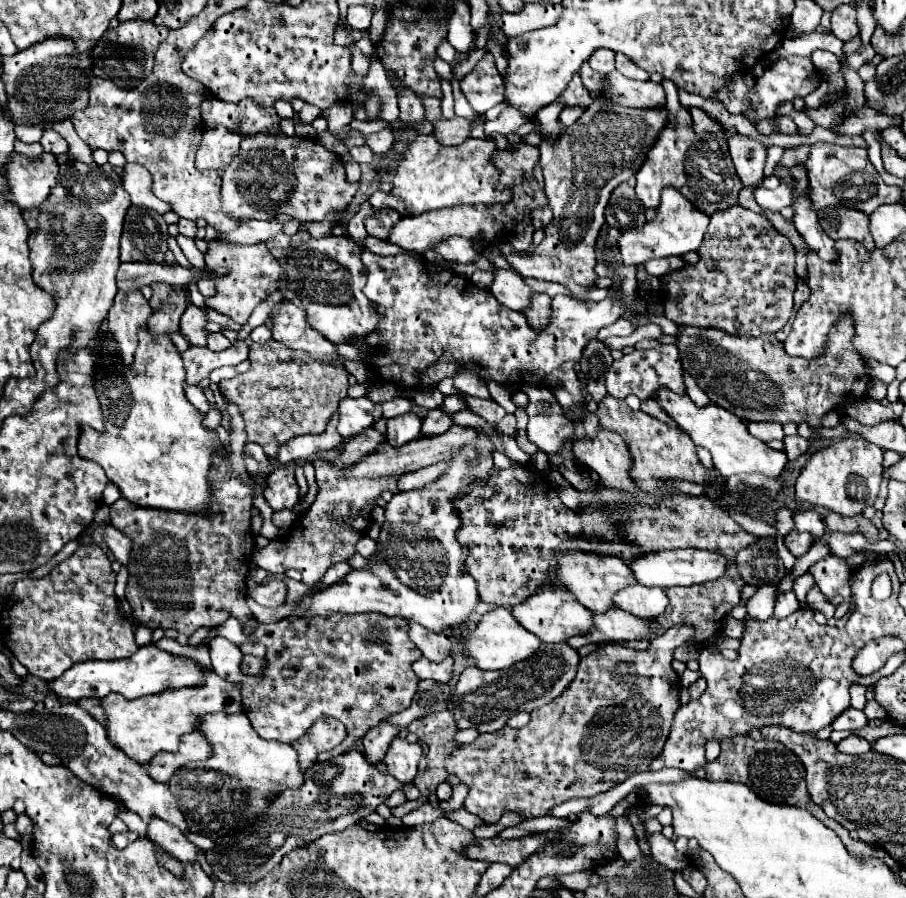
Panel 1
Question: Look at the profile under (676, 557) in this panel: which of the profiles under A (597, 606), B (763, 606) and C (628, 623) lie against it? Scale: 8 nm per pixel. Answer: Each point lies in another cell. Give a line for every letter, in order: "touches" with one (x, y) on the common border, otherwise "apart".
A: touches (632, 573)
B: apart
C: apart

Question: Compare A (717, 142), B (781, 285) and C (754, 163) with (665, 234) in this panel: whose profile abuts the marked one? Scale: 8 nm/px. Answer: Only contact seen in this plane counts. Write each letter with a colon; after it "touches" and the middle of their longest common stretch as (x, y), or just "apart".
A: touches (685, 197)
B: touches (704, 233)
C: apart

